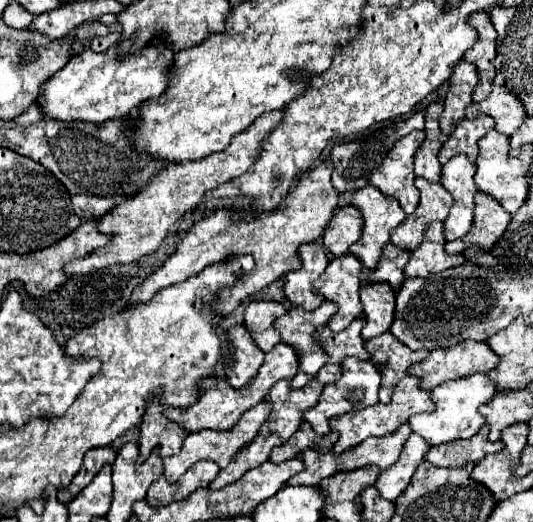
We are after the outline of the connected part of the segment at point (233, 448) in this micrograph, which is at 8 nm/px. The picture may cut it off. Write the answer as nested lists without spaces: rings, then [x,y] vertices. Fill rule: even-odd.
[[[264,400],[264,402],[256,404],[252,410],[248,410],[248,412],[240,418],[240,422],[238,422],[234,428],[230,428],[230,430],[200,430],[200,432],[192,432],[192,434],[184,440],[184,446],[182,446],[180,454],[170,456],[170,458],[164,458],[164,476],[168,478],[168,482],[176,482],[190,466],[194,466],[194,464],[200,462],[200,460],[214,460],[220,468],[224,468],[224,466],[232,460],[232,456],[234,456],[238,450],[242,450],[246,444],[250,444],[250,442],[258,436],[260,426],[262,426],[264,420],[268,418],[270,410],[272,410],[272,402]]]

